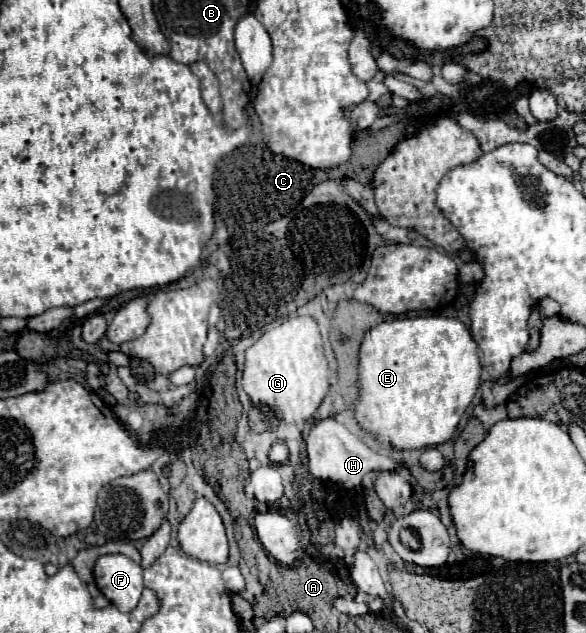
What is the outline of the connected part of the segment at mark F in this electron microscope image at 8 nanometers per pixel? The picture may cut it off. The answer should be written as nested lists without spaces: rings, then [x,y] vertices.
[[[122,554],[100,556],[94,564],[94,580],[100,592],[120,612],[134,610],[144,590],[140,564]]]

